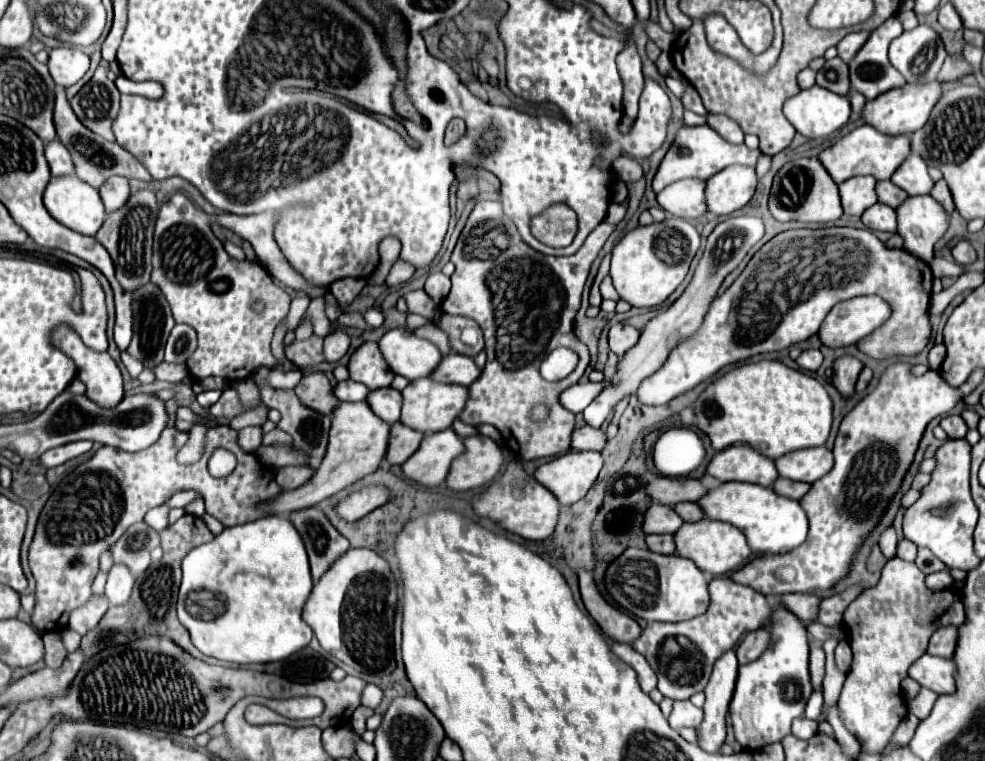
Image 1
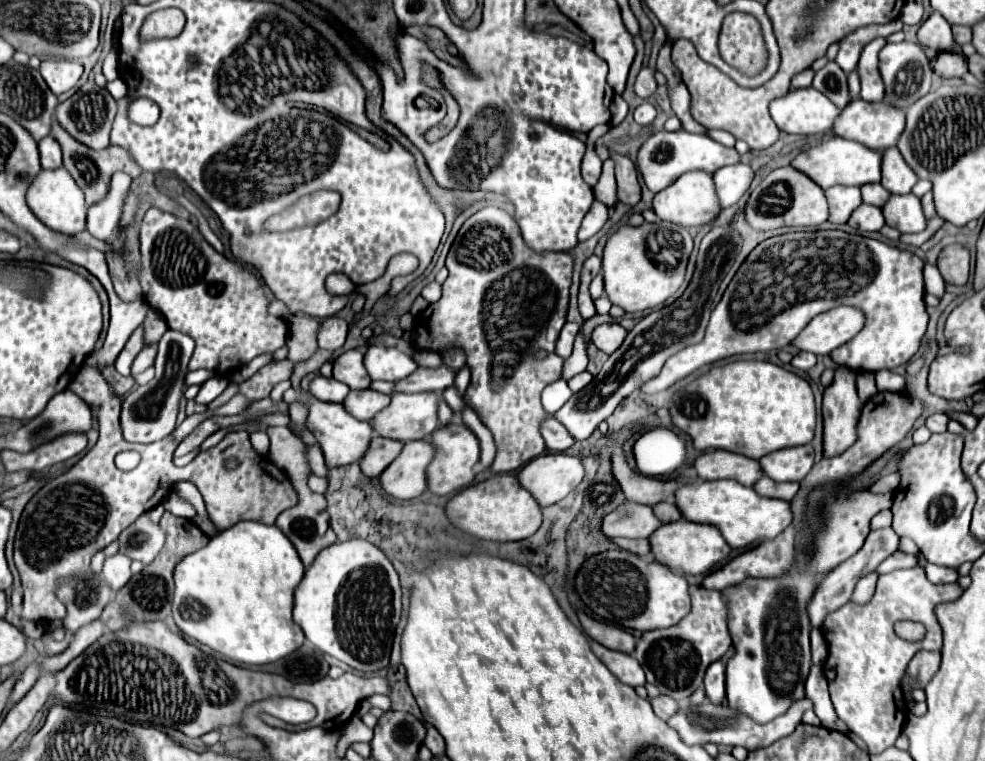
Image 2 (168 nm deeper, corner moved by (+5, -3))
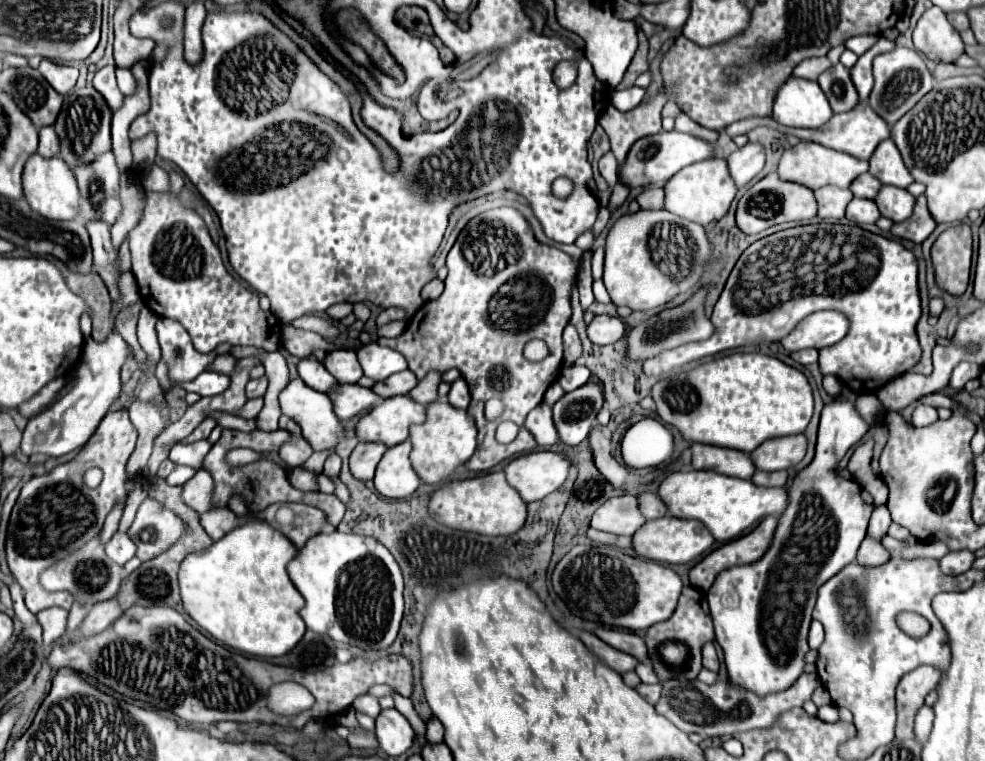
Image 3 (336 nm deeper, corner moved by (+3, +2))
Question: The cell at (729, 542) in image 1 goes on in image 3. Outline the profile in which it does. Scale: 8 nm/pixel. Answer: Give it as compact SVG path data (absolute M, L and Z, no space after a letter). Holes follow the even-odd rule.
M664 516L660 520L648 520L636 534L634 534L634 550L638 556L666 562L666 564L690 564L704 552L714 546L714 536L708 532L706 526L698 520L680 520L674 516Z

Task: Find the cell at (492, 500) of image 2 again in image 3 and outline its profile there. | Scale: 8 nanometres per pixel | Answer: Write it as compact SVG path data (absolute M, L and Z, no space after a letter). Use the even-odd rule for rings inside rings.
M490 472L470 480L456 480L444 484L430 498L428 506L432 518L444 526L464 532L478 532L488 536L510 536L518 532L528 518L528 506L520 494L506 482L504 472Z

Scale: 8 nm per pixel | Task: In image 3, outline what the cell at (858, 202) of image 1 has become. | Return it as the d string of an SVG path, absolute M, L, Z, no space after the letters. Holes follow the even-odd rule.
M824 186L816 192L818 200L818 216L820 218L844 218L848 202L854 198L854 194L848 188L838 186Z

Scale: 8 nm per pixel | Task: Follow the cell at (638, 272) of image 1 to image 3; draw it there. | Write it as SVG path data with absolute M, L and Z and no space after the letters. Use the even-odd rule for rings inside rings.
M640 210L636 214L626 214L620 220L616 220L616 224L610 228L606 236L604 284L616 306L628 306L632 310L658 308L680 294L678 280L684 278L682 292L686 292L700 280L702 266L708 256L710 246L706 232L700 224L678 218L666 210ZM676 224L680 224L682 228ZM688 238L694 242L694 246L692 242L688 242Z

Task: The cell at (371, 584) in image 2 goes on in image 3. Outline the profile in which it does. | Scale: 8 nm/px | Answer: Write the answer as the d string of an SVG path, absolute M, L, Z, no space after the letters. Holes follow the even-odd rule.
M336 530L322 532L308 540L302 550L298 550L296 558L288 564L288 574L306 600L306 606L300 610L300 616L306 622L308 630L316 634L328 634L334 642L356 646L366 652L386 650L396 640L404 614L404 580L398 562L376 538L362 534L342 534Z

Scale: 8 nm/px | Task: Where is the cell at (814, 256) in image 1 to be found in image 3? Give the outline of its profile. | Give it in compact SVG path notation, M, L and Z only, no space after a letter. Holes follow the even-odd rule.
M812 224L796 226L754 242L736 262L720 300L712 312L714 334L704 342L690 342L680 348L672 348L644 362L646 376L662 376L674 368L680 368L692 360L714 356L718 352L760 344L778 342L796 328L796 322L818 310L840 310L850 318L848 334L832 347L819 350L819 368L822 374L834 374L844 386L856 394L876 392L890 378L908 372L920 360L920 344L916 338L916 324L922 316L920 292L918 292L918 260L900 242L876 236L858 226L842 224ZM826 254L834 256L826 260ZM836 294L836 296L832 296Z

